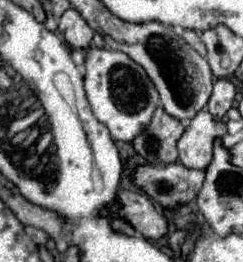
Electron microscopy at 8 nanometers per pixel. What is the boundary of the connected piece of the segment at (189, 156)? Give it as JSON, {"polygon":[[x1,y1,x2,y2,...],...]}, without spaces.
{"polygon":[[201,109,185,127,183,137,179,139,179,161,187,169,207,169,211,163,211,147,215,137,223,137,227,127,223,121,213,121,211,113]]}

